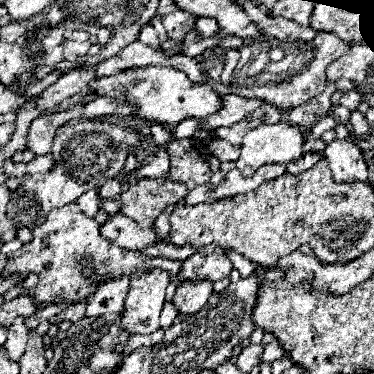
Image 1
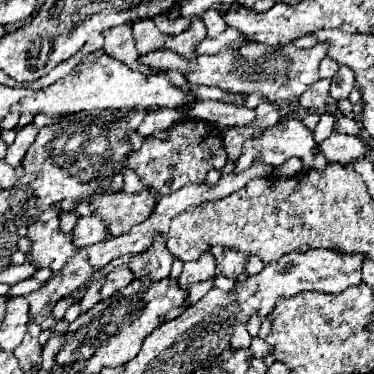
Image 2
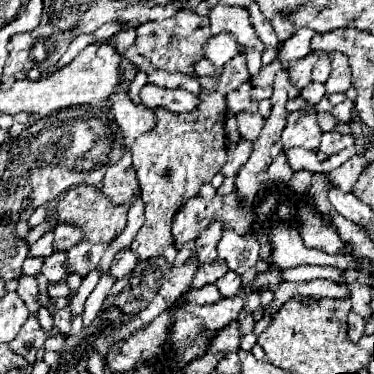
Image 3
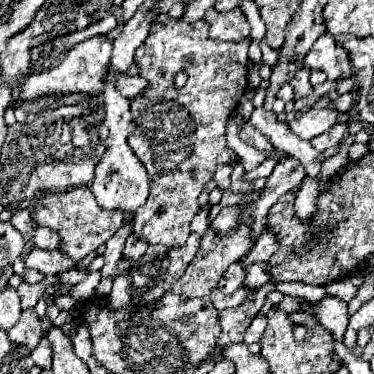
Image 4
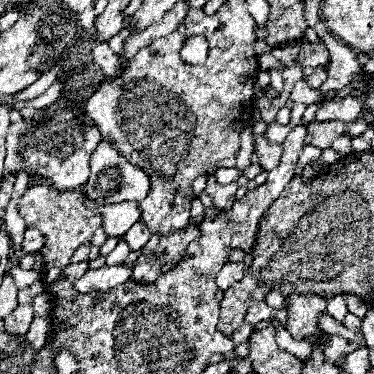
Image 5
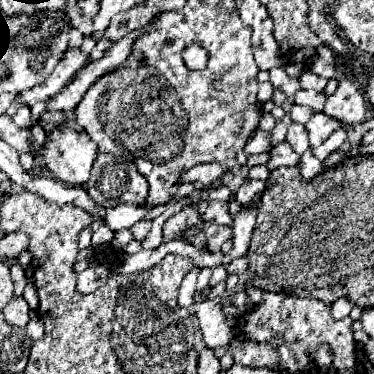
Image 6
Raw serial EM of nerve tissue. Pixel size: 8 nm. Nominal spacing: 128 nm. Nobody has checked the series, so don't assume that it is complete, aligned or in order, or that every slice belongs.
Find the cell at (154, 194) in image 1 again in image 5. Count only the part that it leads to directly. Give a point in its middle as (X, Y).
(158, 338)

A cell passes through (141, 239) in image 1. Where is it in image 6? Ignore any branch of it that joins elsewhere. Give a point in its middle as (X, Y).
(12, 245)

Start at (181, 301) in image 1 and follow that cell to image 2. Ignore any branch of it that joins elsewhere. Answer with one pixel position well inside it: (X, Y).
(201, 272)

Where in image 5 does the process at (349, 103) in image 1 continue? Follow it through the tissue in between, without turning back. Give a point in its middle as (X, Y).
(313, 55)

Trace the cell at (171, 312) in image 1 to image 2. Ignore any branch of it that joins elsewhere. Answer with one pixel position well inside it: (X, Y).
(199, 290)

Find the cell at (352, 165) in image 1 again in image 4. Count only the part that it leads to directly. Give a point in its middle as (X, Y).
(334, 136)

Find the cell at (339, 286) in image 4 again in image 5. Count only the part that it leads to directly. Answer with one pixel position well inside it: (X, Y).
(356, 305)

